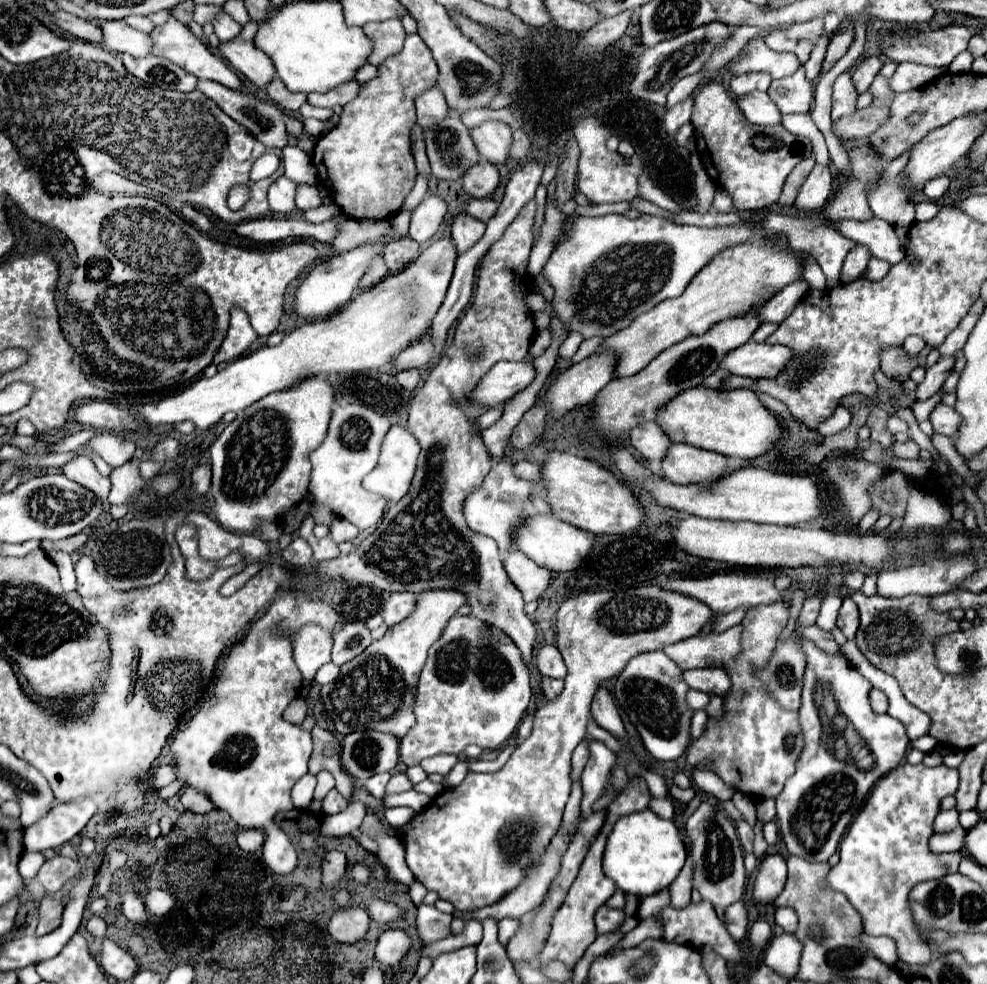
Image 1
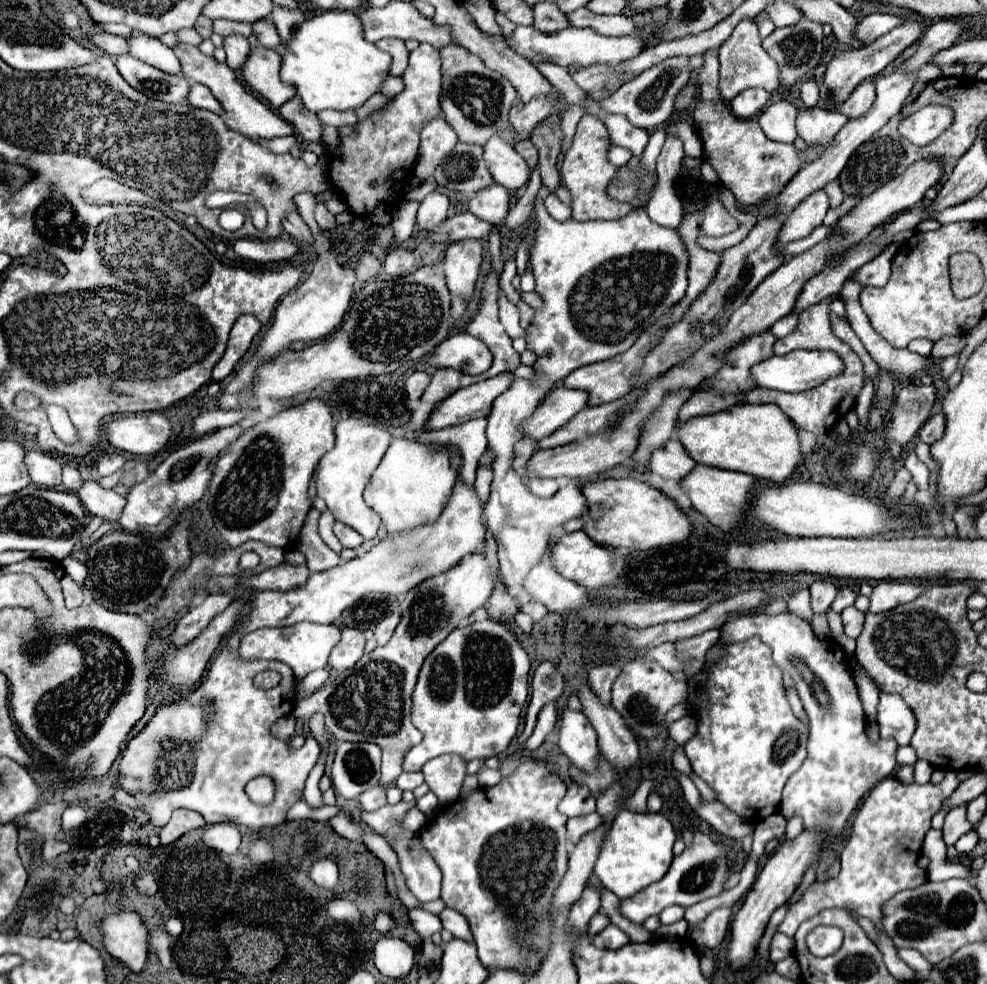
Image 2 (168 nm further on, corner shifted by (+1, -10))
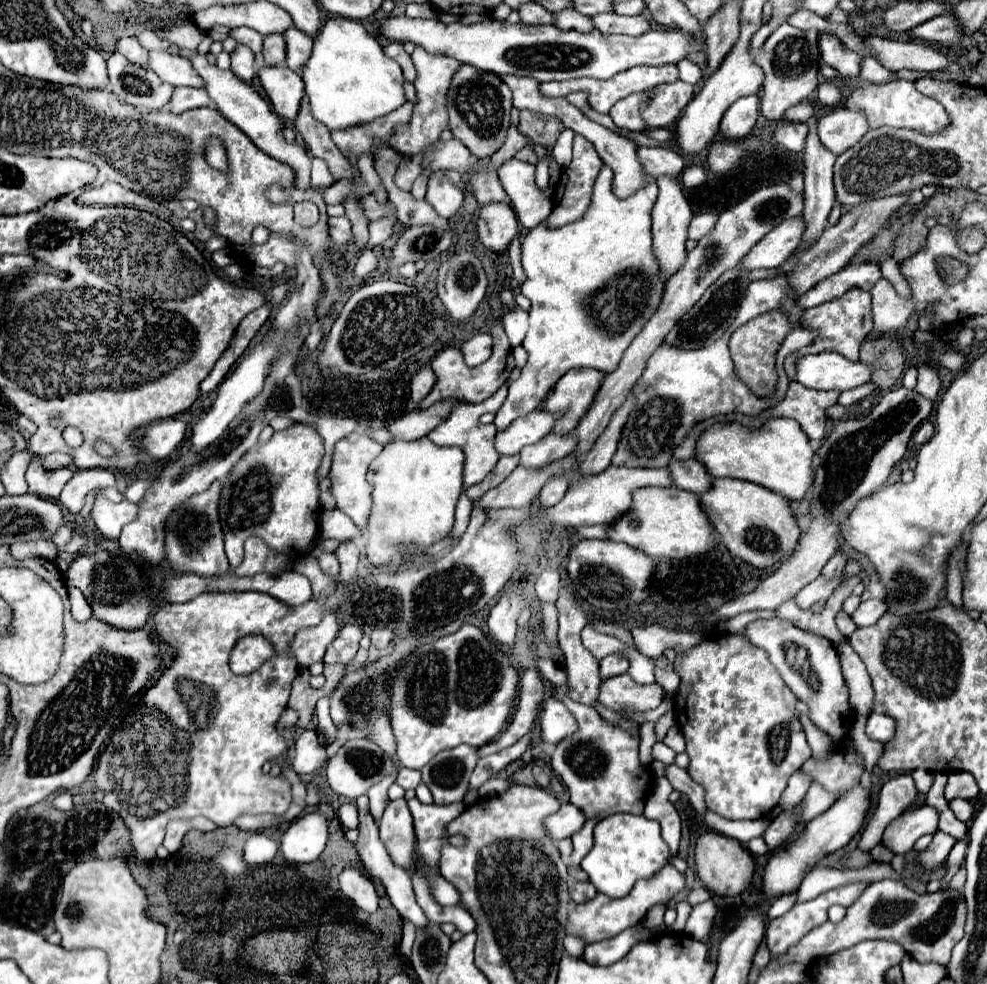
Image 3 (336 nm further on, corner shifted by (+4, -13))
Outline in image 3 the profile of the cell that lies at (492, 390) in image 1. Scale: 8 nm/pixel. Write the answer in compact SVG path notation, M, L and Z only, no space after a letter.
M458 400L438 402L428 410L412 410L402 418L396 418L388 426L388 432L392 434L394 440L418 440L430 434L440 422L444 422L444 418L448 418L448 412L454 408L454 404L458 404Z

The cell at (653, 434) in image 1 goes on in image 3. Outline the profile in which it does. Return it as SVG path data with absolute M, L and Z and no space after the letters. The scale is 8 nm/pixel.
M672 460L670 462L670 472L672 472L672 480L674 486L694 492L694 494L704 494L710 490L712 486L712 476L708 474L708 470L704 468L702 462L698 460Z

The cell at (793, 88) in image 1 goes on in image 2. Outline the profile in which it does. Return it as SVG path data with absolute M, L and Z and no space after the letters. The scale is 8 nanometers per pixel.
M797 107L799 115L795 119L795 127L799 131L799 135L807 141L807 143L829 143L837 131L849 121L843 113L839 111L825 111L819 107Z

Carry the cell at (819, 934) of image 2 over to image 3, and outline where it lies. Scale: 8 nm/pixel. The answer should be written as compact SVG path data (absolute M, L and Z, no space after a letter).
M896 880L872 882L862 896L848 906L842 922L826 922L806 934L788 954L778 957L779 964L800 962L809 965L816 958L836 954L840 950L852 948L862 940L896 940L916 962L936 962L946 966L950 962L952 948L962 940L966 924L966 902L958 890L946 890L936 894L916 894Z

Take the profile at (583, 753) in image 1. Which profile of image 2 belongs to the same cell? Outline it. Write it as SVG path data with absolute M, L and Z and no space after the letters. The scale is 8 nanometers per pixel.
M571 781L563 801L559 803L559 811L567 817L581 817L581 815L593 813L595 811L595 799L593 799L589 787L579 783L579 781Z

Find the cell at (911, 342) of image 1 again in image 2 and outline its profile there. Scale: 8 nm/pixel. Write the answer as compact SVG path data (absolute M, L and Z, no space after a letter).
M915 339L915 341L911 341L911 343L907 345L909 351L915 351L915 353L919 353L919 355L929 355L929 353L931 353L931 347L933 347L933 343L927 341L927 339Z

